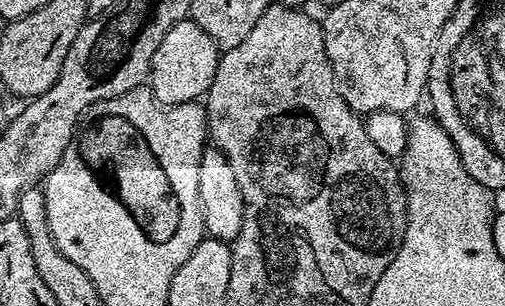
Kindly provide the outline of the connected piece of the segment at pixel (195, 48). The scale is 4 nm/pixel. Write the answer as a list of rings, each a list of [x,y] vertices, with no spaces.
[[[191,18],[181,20],[159,42],[159,50],[155,50],[155,58],[151,62],[151,70],[147,81],[153,89],[153,96],[160,104],[187,104],[197,102],[209,91],[215,78],[219,49],[215,41],[209,37]]]

